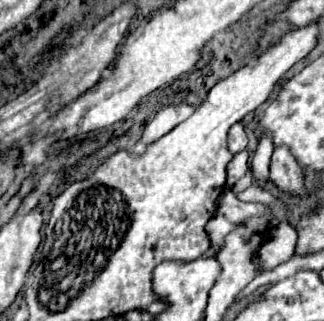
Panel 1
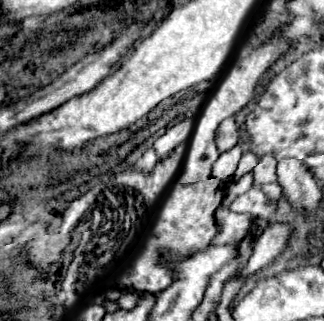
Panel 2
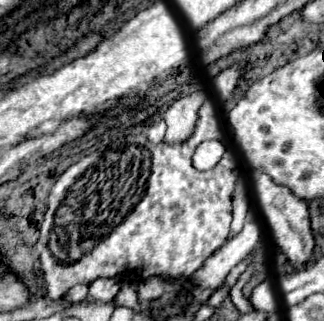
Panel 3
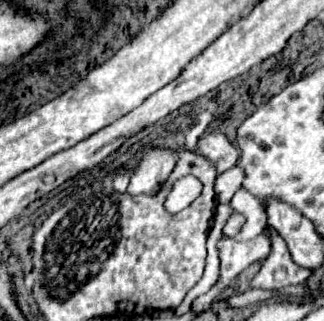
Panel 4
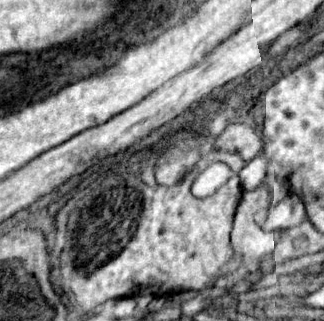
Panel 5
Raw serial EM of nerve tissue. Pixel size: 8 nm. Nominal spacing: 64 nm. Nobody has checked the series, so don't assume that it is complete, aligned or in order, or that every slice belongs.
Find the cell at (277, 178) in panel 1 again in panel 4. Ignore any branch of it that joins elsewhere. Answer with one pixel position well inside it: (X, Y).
(307, 246)

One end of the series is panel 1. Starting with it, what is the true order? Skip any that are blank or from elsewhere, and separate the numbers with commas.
1, 2, 3, 4, 5

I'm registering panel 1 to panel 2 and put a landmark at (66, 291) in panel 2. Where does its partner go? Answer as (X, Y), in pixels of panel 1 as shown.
(33, 297)

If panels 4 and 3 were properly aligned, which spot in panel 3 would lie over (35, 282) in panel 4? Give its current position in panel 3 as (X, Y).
(48, 239)

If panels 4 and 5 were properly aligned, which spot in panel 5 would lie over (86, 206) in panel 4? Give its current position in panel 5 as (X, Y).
(111, 186)

